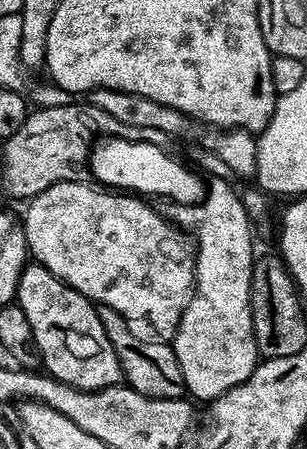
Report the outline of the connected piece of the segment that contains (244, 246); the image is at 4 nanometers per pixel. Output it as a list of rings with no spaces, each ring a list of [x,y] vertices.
[[[216,177],[207,182],[207,193],[201,202],[183,205],[169,199],[155,202],[154,208],[167,221],[189,234],[196,247],[196,283],[188,298],[188,306],[184,308],[182,319],[176,328],[176,336],[170,344],[178,359],[178,367],[182,367],[184,388],[189,398],[197,402],[211,403],[226,391],[238,387],[250,375],[258,364],[256,340],[252,330],[252,231],[254,224],[248,217],[246,207],[238,189],[228,181]]]

